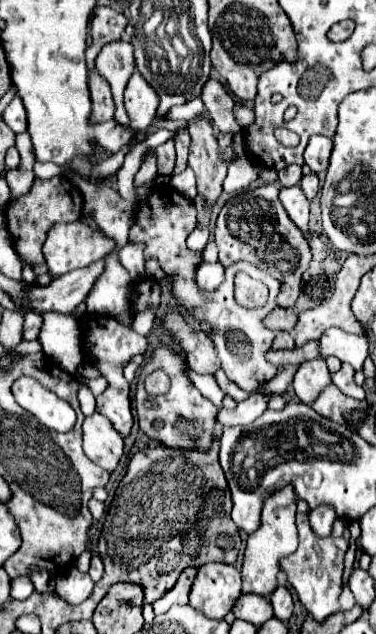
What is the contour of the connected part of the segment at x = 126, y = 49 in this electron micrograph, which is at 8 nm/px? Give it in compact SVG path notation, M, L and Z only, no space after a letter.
M117 40L107 44L97 60L95 60L95 68L99 70L101 76L105 76L105 80L111 84L113 90L113 100L115 100L115 120L123 126L129 124L129 118L125 114L123 108L123 90L125 84L129 82L131 74L135 72L135 56L133 56L133 46L129 42Z

